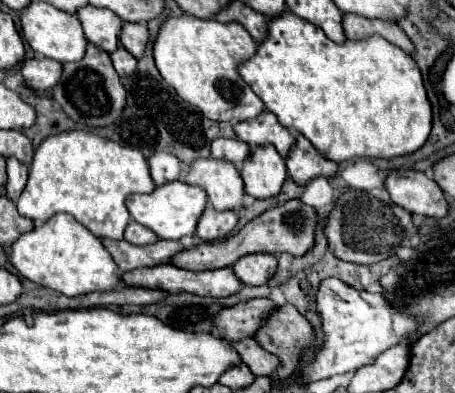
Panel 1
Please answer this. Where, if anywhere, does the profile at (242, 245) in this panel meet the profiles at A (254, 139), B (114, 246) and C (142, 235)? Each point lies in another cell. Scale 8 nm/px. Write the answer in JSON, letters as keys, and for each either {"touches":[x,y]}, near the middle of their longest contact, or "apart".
{"A":"apart","B":{"touches":[174,255]},"C":"apart"}

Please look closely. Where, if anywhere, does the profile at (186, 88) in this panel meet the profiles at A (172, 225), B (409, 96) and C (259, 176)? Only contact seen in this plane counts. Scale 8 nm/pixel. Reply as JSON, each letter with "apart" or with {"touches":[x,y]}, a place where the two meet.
{"A":"apart","B":{"touches":[245,81]},"C":"apart"}

